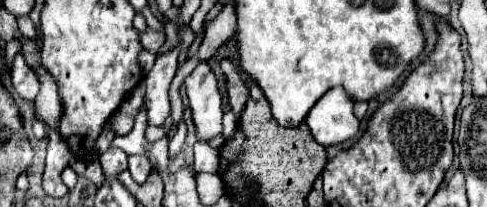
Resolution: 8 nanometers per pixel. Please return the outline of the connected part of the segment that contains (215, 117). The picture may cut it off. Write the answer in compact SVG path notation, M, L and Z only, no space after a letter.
M207 62L195 66L195 70L185 78L185 88L197 126L197 140L209 140L221 134L221 94L217 90L217 78Z

